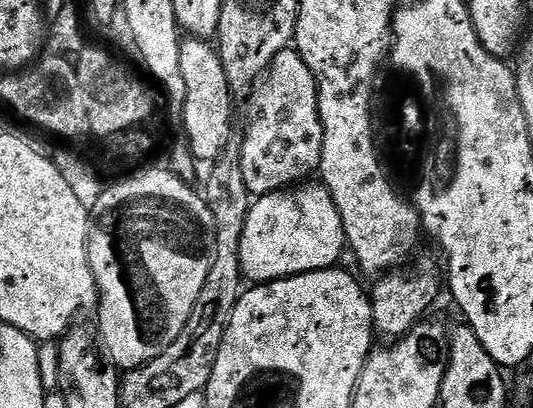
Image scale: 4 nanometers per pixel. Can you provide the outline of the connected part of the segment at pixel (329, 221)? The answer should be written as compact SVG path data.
M299 184L294 188L278 190L272 194L256 197L250 203L247 218L243 222L243 235L239 241L239 269L248 283L262 284L275 282L279 278L292 278L295 274L304 274L314 270L330 270L335 262L345 254L347 237L343 231L343 221L333 204L333 196L326 186Z

